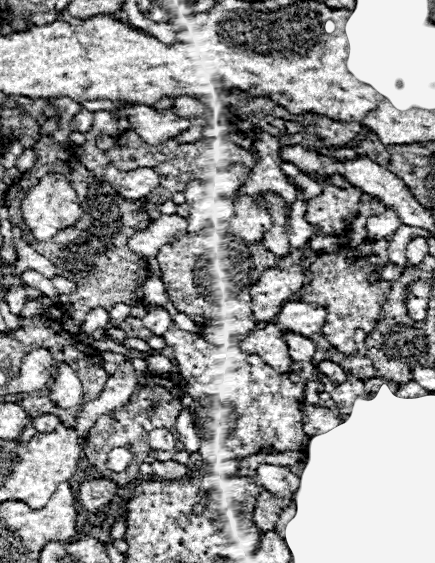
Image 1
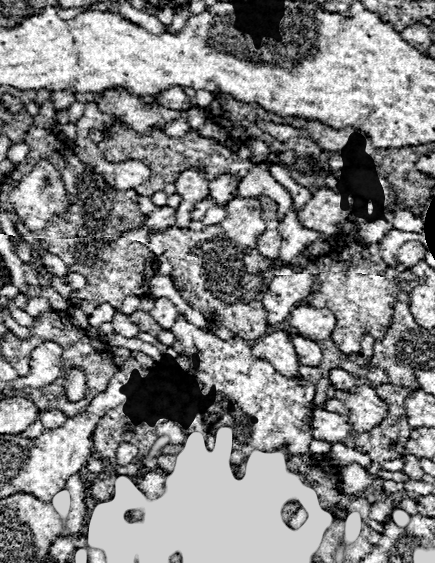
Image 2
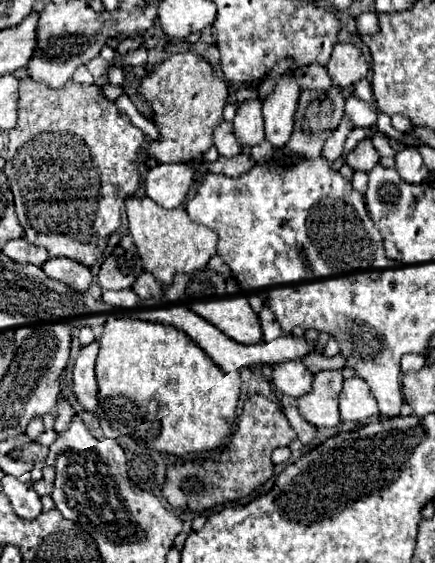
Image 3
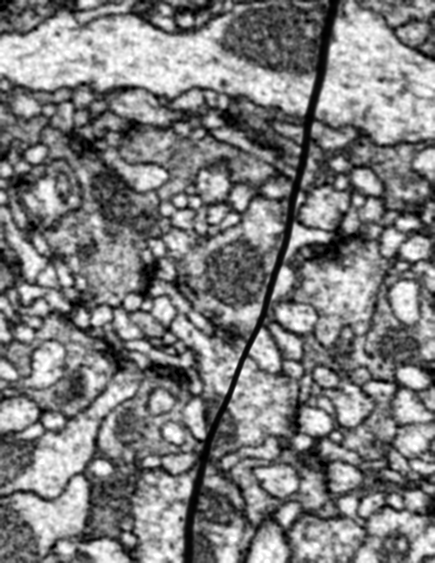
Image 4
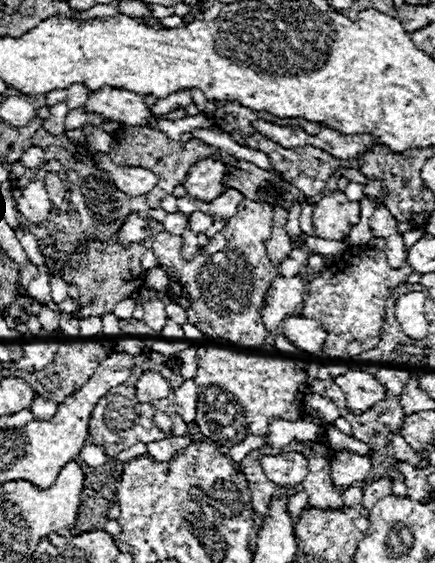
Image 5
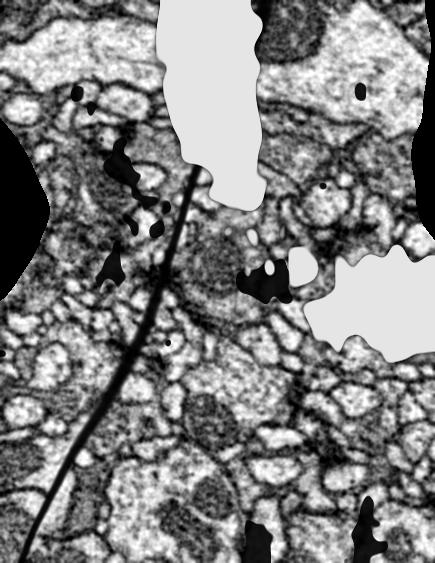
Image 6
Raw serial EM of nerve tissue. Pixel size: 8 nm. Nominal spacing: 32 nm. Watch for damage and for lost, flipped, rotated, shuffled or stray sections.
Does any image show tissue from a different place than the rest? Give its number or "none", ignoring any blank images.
3

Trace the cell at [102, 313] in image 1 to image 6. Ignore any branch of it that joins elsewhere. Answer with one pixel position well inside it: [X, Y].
[101, 319]

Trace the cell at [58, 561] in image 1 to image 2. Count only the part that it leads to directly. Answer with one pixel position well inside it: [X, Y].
[95, 557]

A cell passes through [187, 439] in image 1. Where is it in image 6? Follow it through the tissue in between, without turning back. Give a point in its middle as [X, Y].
[173, 399]

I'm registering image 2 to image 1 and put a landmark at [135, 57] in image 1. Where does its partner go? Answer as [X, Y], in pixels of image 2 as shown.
[126, 50]

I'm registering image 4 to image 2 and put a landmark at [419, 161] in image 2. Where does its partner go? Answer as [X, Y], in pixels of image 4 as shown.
[418, 160]

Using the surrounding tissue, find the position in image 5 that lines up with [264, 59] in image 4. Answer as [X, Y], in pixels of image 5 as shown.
[254, 63]

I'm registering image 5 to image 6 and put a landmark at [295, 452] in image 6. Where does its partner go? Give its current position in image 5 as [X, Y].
[304, 445]

